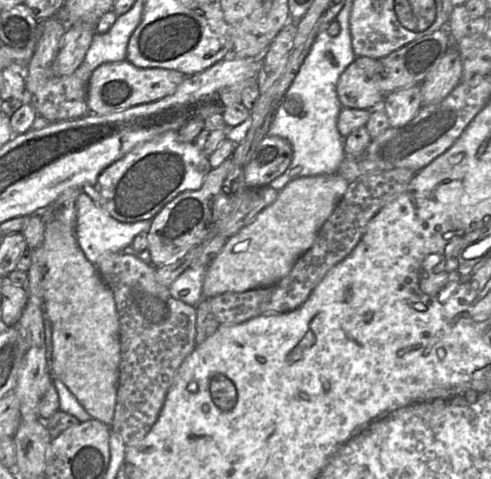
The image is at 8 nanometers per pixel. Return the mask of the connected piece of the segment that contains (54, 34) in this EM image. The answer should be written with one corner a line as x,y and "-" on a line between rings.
49,18
39,21
43,21
41,36
29,66
24,72
29,104
34,107
39,116
45,118
50,124
81,118
89,114
87,103
89,81
82,79
75,72
67,76
57,76
53,72
53,63
61,48
67,27
59,19

